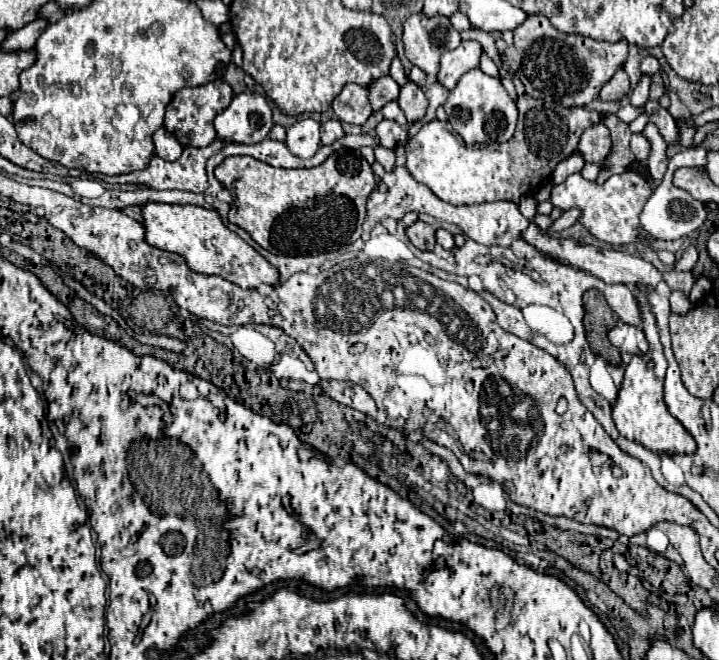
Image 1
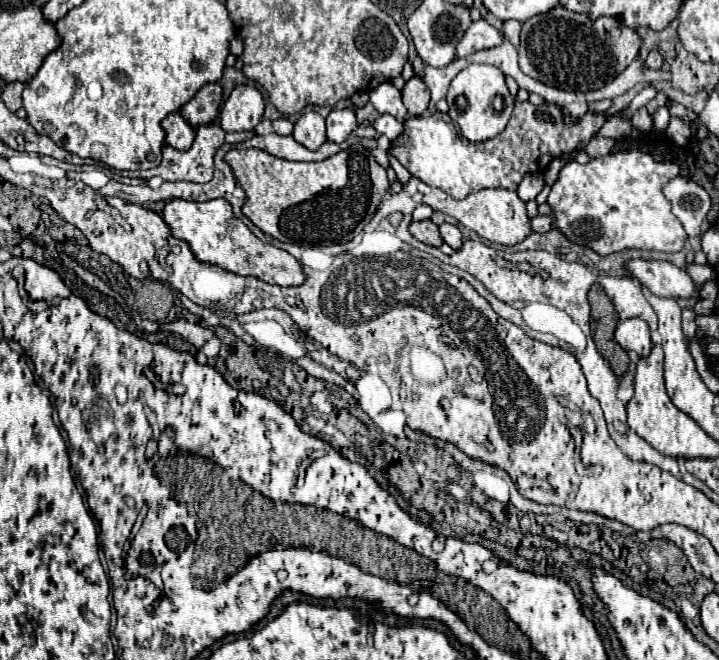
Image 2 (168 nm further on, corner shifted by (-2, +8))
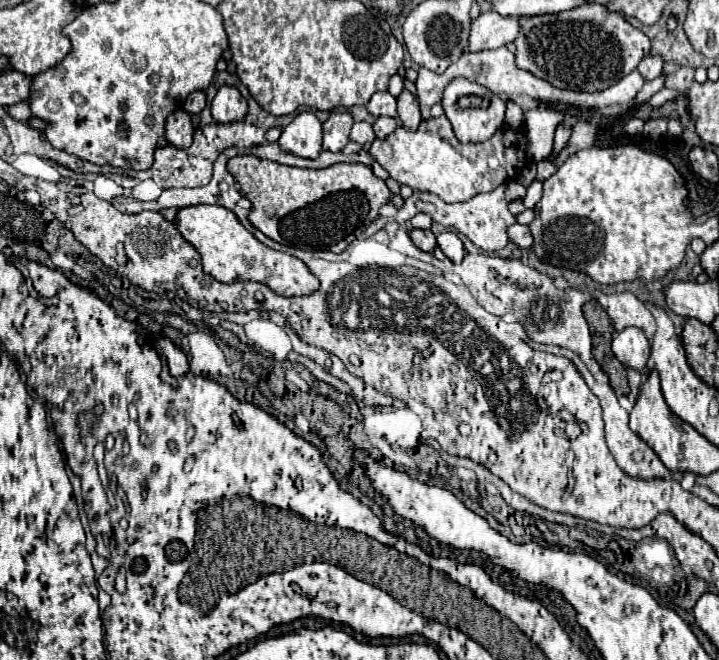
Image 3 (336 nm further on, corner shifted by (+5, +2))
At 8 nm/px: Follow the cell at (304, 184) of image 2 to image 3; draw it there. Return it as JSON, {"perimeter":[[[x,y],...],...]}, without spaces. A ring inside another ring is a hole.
{"perimeter":[[[241,154],[227,162],[227,170],[251,202],[249,222],[267,238],[301,250],[343,252],[353,240],[353,230],[375,220],[379,208],[391,198],[387,184],[359,162],[307,170]]]}

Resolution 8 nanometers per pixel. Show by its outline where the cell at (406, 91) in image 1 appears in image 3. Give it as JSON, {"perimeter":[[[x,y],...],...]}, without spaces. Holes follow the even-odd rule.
{"perimeter":[[[403,90],[401,96],[397,98],[399,104],[399,120],[405,128],[415,130],[421,122],[421,114],[419,114],[419,100],[417,96],[413,96],[409,90]]]}

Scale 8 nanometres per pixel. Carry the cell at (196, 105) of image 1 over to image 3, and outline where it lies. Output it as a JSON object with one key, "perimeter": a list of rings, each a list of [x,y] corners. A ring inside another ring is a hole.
{"perimeter":[[[201,90],[189,94],[187,100],[185,100],[185,104],[183,104],[183,110],[187,114],[191,114],[191,116],[199,116],[199,112],[203,108],[205,108],[205,92],[201,92]]]}

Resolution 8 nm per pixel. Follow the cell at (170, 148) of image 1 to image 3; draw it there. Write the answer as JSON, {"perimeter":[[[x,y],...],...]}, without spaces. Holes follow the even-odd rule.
{"perimeter":[[[177,110],[167,116],[165,122],[165,138],[175,148],[189,148],[193,142],[193,124],[191,116],[183,110]]]}

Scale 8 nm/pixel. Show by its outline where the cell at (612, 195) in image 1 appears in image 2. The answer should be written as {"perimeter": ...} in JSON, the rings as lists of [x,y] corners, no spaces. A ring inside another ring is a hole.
{"perimeter":[[[640,150],[612,152],[592,158],[586,164],[570,160],[560,170],[548,196],[554,218],[552,226],[570,242],[588,246],[600,256],[626,248],[680,252],[688,234],[672,214],[672,204],[662,194],[662,188],[678,174],[678,164],[658,162]]]}

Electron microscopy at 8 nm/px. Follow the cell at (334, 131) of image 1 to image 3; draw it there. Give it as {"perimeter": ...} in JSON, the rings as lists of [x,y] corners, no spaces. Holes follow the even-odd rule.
{"perimeter":[[[331,112],[323,124],[323,150],[339,152],[349,142],[349,132],[353,126],[353,116],[349,112]]]}

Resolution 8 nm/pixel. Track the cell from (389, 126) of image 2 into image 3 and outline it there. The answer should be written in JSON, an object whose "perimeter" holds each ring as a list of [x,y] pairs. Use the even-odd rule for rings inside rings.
{"perimeter":[[[383,116],[377,118],[377,122],[373,124],[377,138],[387,138],[395,128],[397,128],[397,122],[393,118],[383,118]]]}

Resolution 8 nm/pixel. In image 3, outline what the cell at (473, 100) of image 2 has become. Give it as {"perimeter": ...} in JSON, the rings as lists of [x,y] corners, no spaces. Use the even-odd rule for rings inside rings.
{"perimeter":[[[453,78],[443,92],[441,104],[461,144],[485,142],[501,128],[501,124],[505,124],[505,100],[495,92],[491,92],[489,88],[485,88],[483,84],[471,82],[467,78]]]}

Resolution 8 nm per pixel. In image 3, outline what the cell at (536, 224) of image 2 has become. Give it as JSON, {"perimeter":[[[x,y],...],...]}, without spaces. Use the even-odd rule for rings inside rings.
{"perimeter":[[[513,224],[513,226],[509,226],[509,238],[511,238],[511,242],[515,242],[519,248],[531,248],[531,244],[533,244],[531,230],[529,230],[529,226],[523,226],[523,224]]]}

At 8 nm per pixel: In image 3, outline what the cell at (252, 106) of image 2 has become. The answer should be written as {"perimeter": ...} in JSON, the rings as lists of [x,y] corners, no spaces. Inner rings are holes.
{"perimeter":[[[223,86],[211,102],[211,114],[219,124],[239,122],[247,116],[247,100],[239,94],[237,88]]]}

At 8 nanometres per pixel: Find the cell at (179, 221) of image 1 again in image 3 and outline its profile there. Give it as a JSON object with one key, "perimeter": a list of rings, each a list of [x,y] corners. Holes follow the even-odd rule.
{"perimeter":[[[187,206],[177,210],[175,220],[181,236],[197,248],[201,254],[203,272],[211,274],[219,282],[235,282],[235,280],[253,280],[267,284],[273,292],[281,296],[303,296],[319,288],[319,280],[309,272],[309,268],[297,260],[295,256],[277,252],[255,240],[251,232],[247,232],[237,216],[221,206]]]}

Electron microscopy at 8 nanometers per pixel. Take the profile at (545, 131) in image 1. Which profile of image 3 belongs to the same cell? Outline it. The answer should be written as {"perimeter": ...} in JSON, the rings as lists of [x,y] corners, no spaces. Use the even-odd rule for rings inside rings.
{"perimeter":[[[423,124],[417,130],[399,126],[393,132],[393,136],[375,140],[369,152],[399,184],[407,184],[413,190],[421,190],[421,192],[433,192],[443,202],[449,202],[449,204],[467,202],[479,192],[495,190],[503,182],[517,178],[521,170],[527,166],[527,162],[531,160],[529,140],[525,130],[523,132],[513,130],[511,126],[497,130],[493,138],[489,138],[487,142],[475,144],[473,148],[469,148],[471,154],[459,152],[449,140],[445,140],[437,132],[427,132],[427,126]]]}

